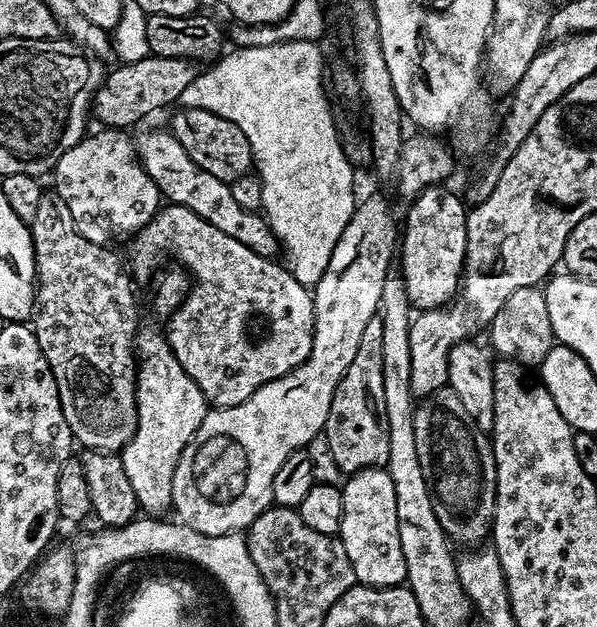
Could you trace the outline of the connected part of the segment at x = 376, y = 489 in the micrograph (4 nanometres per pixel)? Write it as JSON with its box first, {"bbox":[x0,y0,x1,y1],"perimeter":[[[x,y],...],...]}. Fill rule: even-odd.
{"bbox":[338,467,408,588],"perimeter":[[[387,467],[351,473],[342,485],[342,510],[342,526],[338,535],[346,546],[357,581],[373,588],[403,585],[408,579],[406,558],[402,558],[402,541],[398,538],[398,505],[394,499],[394,482],[390,482]]]}

